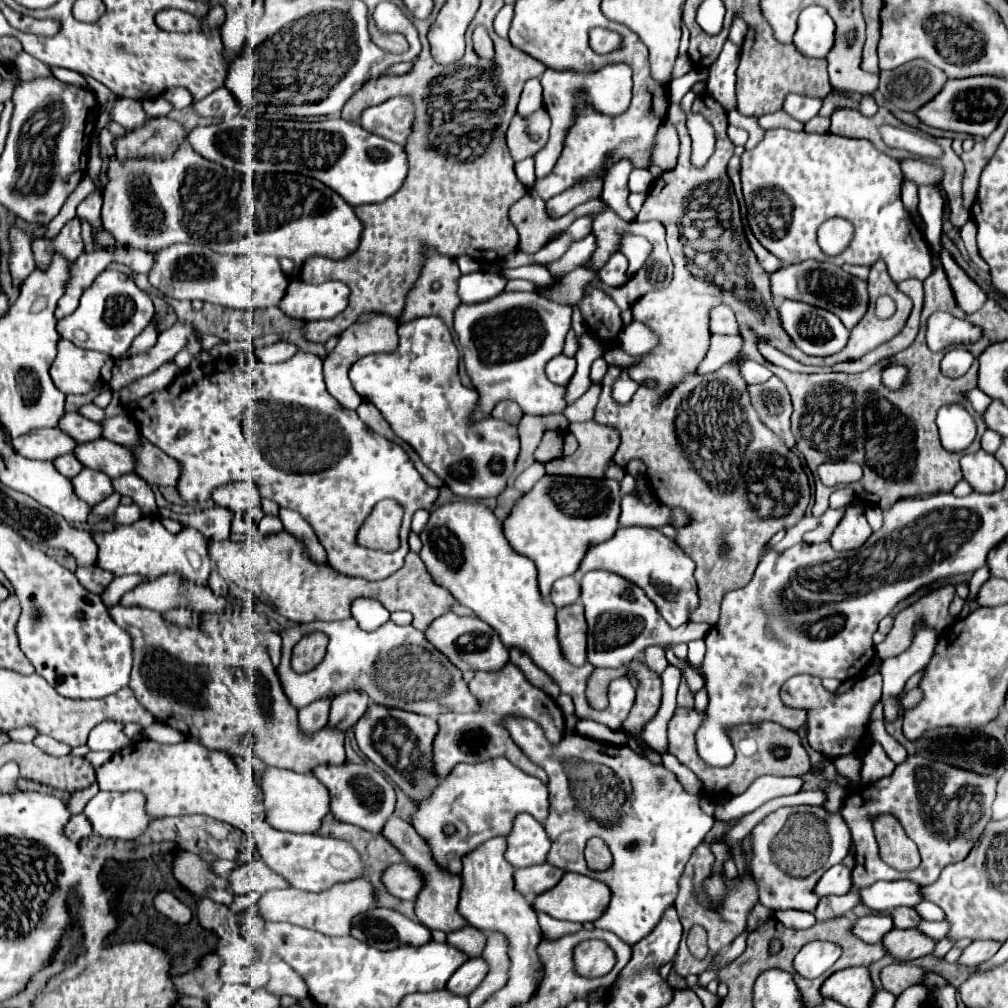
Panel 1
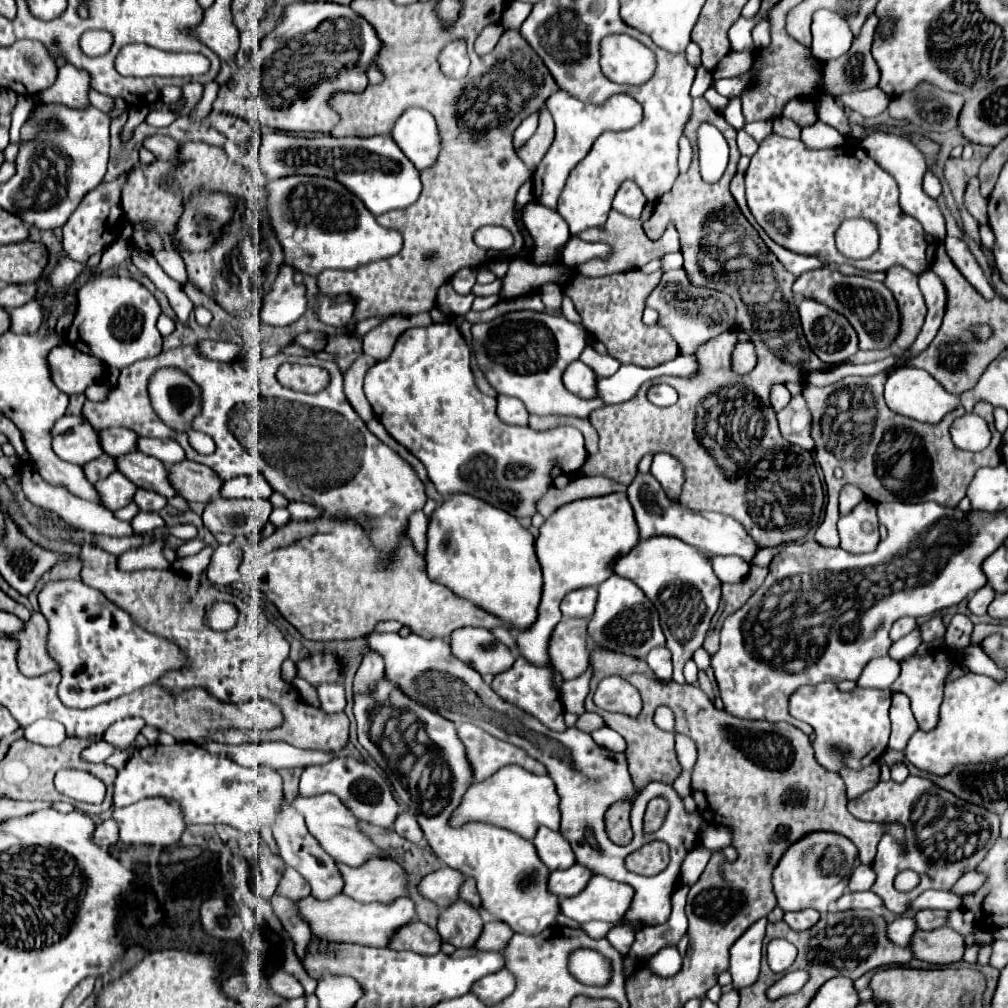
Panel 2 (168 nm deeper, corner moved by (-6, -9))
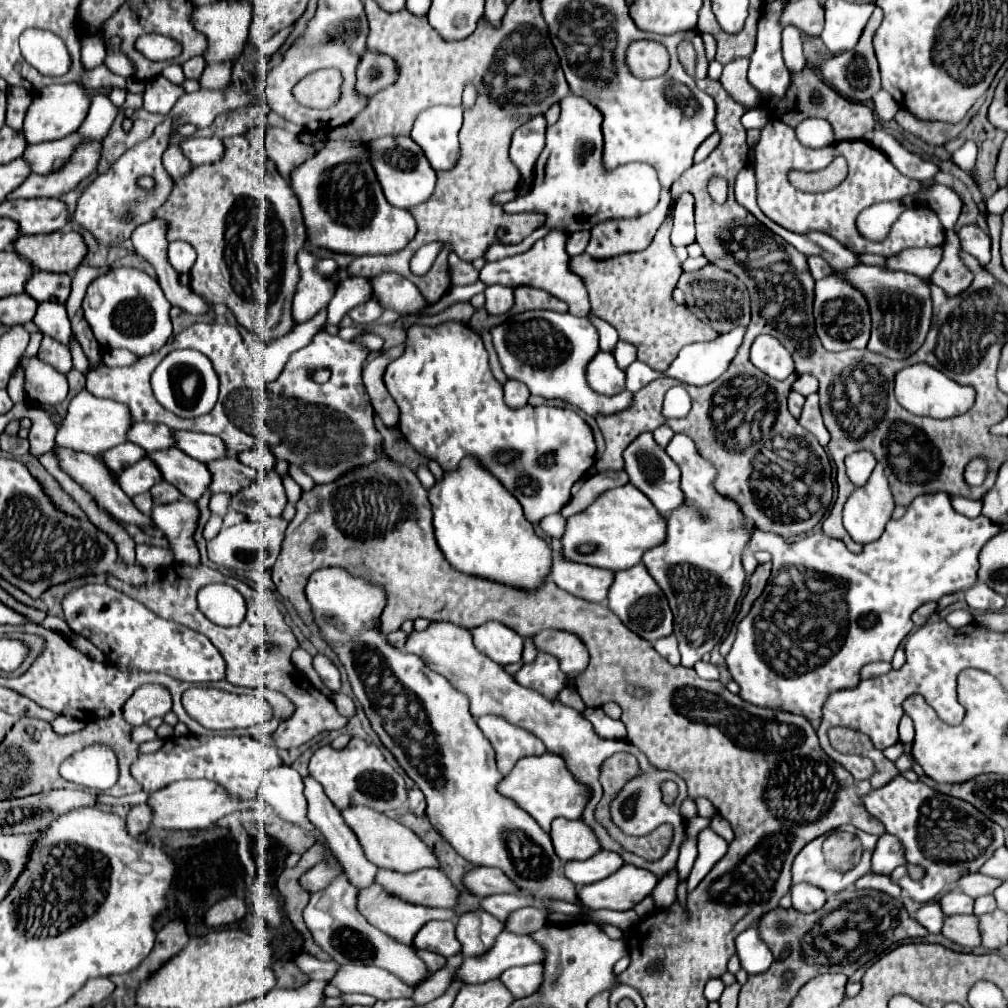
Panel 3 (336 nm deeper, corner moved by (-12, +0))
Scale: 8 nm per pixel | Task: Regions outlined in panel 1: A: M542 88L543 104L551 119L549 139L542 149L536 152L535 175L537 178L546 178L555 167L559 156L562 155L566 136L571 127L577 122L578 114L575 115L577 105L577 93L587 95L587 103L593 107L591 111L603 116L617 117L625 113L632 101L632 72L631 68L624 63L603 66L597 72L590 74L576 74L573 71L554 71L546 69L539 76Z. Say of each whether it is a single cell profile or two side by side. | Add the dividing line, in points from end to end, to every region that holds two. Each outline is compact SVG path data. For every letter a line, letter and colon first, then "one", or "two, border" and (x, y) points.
A: one

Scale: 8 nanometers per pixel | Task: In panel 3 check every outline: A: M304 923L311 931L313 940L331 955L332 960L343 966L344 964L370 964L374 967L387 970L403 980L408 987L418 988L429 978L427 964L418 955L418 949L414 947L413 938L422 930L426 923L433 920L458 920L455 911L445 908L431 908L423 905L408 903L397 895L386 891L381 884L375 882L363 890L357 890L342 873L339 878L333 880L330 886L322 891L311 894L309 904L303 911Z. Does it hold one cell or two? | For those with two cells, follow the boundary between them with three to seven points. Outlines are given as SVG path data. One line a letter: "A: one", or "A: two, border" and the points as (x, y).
A: two, border (358, 890), (357, 908), (366, 919), (381, 931), (399, 941), (412, 944)

